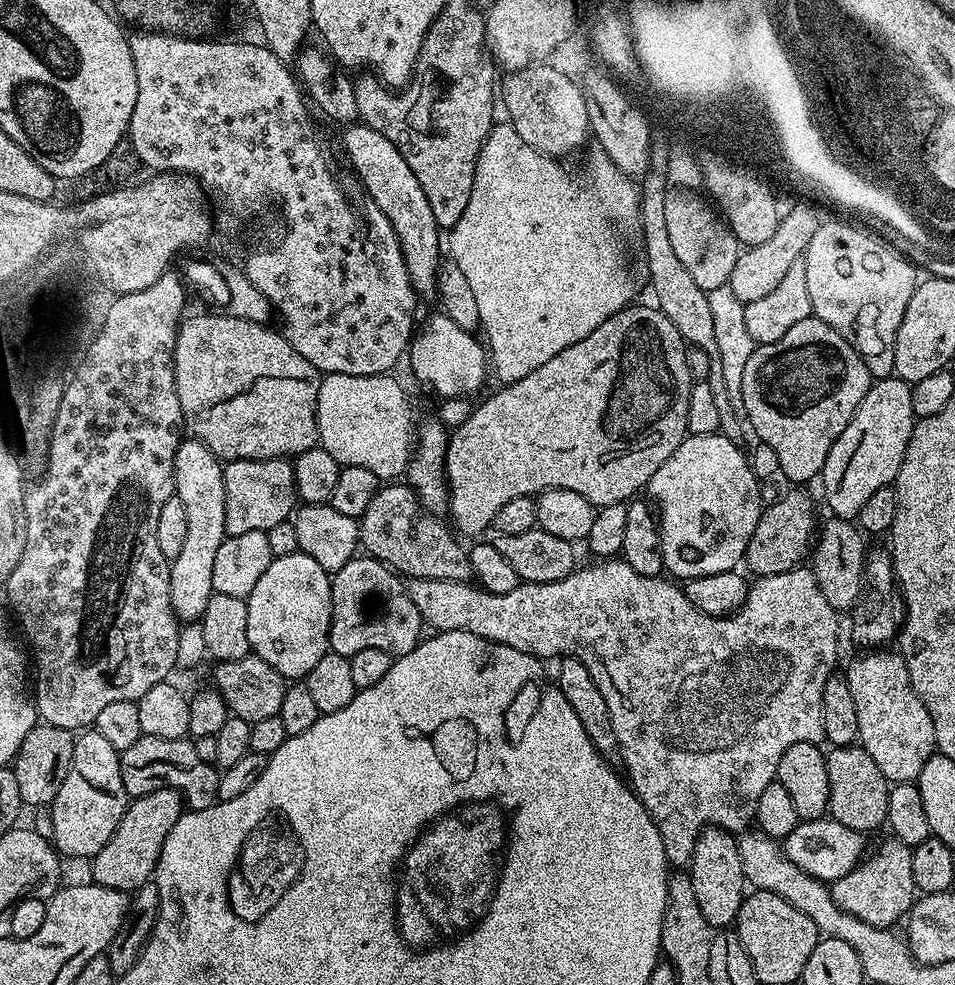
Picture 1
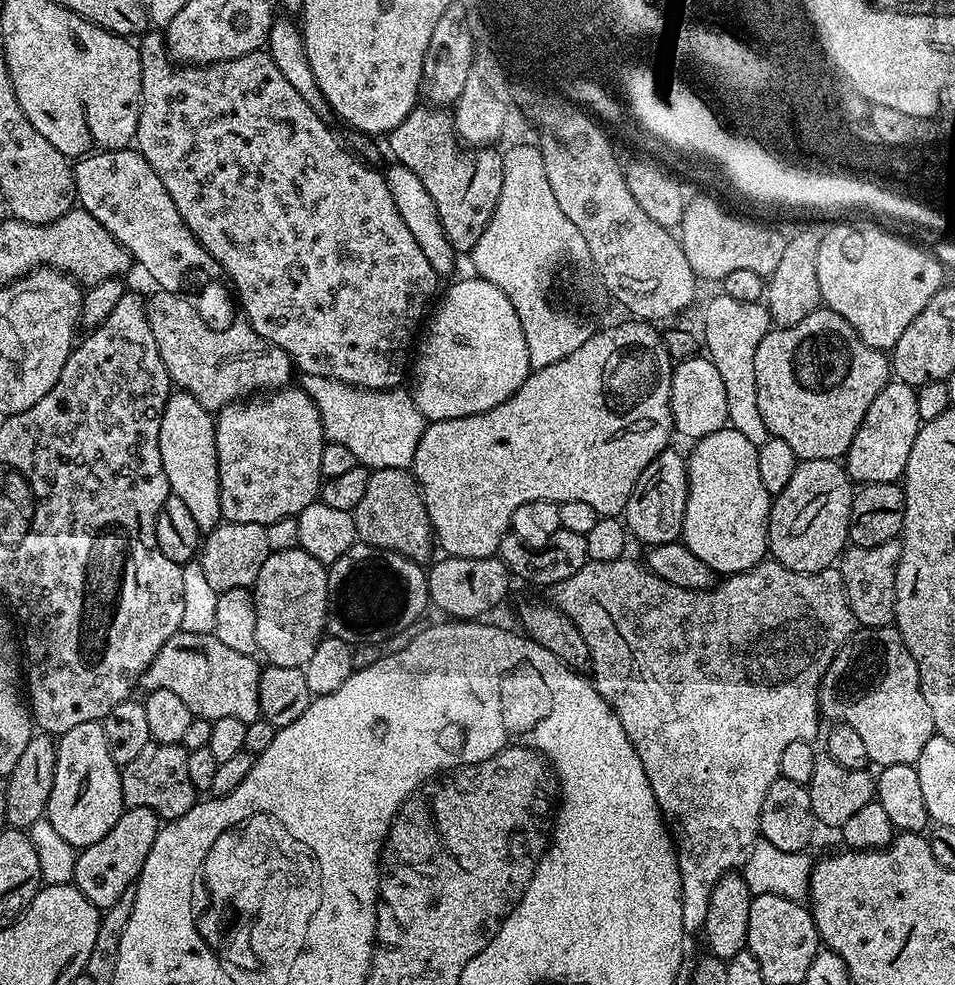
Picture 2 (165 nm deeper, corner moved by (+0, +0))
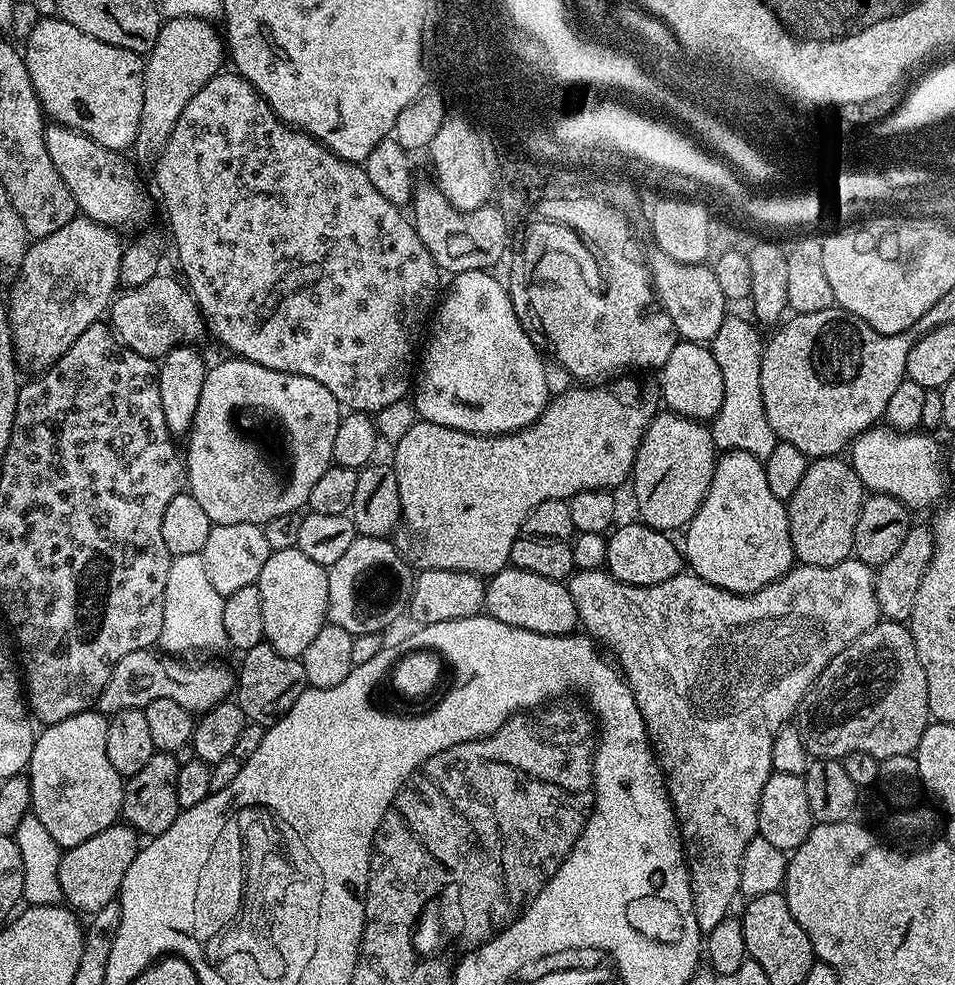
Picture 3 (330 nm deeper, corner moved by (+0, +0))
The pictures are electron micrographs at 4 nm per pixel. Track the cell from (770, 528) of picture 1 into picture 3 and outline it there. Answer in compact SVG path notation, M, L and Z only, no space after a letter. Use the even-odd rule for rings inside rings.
M840 456L813 459L798 488L786 501L790 542L800 564L838 566L838 562L853 555L854 526L866 499L864 483L852 469L851 463Z

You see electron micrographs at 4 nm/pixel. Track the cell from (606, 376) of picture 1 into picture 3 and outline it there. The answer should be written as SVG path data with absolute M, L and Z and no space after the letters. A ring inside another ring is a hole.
M624 374L621 375L619 378L609 379L607 382L601 383L599 386L573 386L571 388L568 388L562 393L553 395L547 403L547 408L532 424L526 425L525 428L520 428L516 432L507 432L504 435L480 435L478 433L468 433L458 429L450 429L442 425L434 425L431 424L430 421L426 421L423 419L421 419L414 426L410 426L410 430L406 430L406 434L402 434L402 438L398 441L395 441L393 448L396 449L393 450L392 457L390 457L390 463L394 470L394 474L397 475L398 498L400 499L400 521L398 527L394 532L394 543L396 545L396 549L400 552L400 557L402 557L407 564L409 564L413 569L416 570L423 570L425 568L433 568L434 570L458 570L459 572L469 572L470 574L474 574L475 576L479 576L481 578L490 578L495 572L501 572L503 568L509 567L508 559L510 558L510 546L523 533L526 518L530 514L530 510L534 510L534 506L538 506L538 502L546 502L547 500L569 501L572 499L572 497L577 496L580 492L602 492L605 490L616 490L616 487L618 487L619 484L623 482L623 480L625 483L625 481L627 481L632 475L632 467L634 466L634 462L636 461L638 446L640 445L640 443L642 442L642 438L646 434L646 430L650 426L650 422L656 419L658 415L657 393L653 391L653 389L652 393L650 389L643 388L643 386L640 385L639 382L636 381L635 378L632 376L635 375Z

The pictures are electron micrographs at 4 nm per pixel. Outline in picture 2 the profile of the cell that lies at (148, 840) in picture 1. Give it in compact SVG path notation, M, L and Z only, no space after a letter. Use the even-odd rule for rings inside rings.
M125 808L124 813L110 826L104 837L98 838L90 846L79 849L74 866L72 883L95 908L101 910L114 906L118 898L122 898L127 888L133 887L140 876L142 866L150 854L150 846L154 846L154 838L158 838L162 821L154 814L154 810L145 808Z

